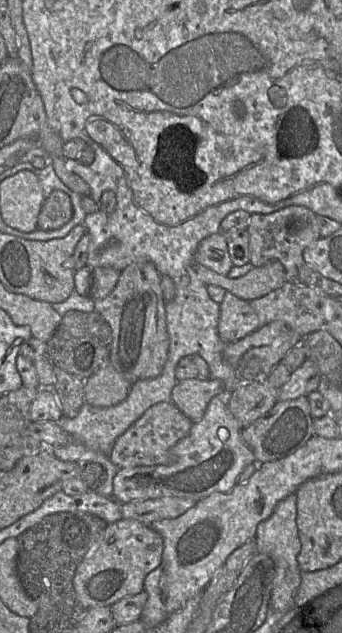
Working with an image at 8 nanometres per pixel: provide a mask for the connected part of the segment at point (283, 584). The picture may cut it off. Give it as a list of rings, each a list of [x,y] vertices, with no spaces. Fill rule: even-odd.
[[[291,493],[276,505],[273,513],[268,518],[258,524],[254,538],[256,553],[268,555],[275,564],[270,607],[280,612],[287,612],[293,607],[294,597],[301,582],[301,570],[297,562],[301,543],[298,537],[296,514],[296,494]]]

